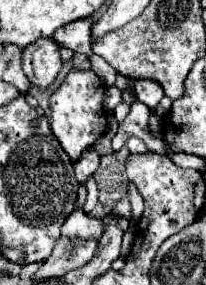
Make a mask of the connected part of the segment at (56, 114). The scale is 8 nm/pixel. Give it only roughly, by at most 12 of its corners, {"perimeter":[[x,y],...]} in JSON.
{"perimeter":[[69,71],[51,93],[51,131],[77,161],[103,133],[105,85]]}

